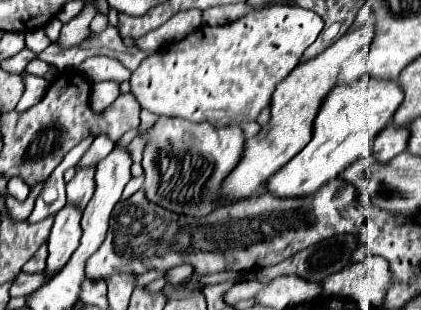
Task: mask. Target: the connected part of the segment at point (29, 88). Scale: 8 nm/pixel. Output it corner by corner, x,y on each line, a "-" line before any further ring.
27,73
20,74
23,77
24,92
20,99
20,103
16,105
16,111
26,111
30,107
36,105
44,97
49,84
46,80

